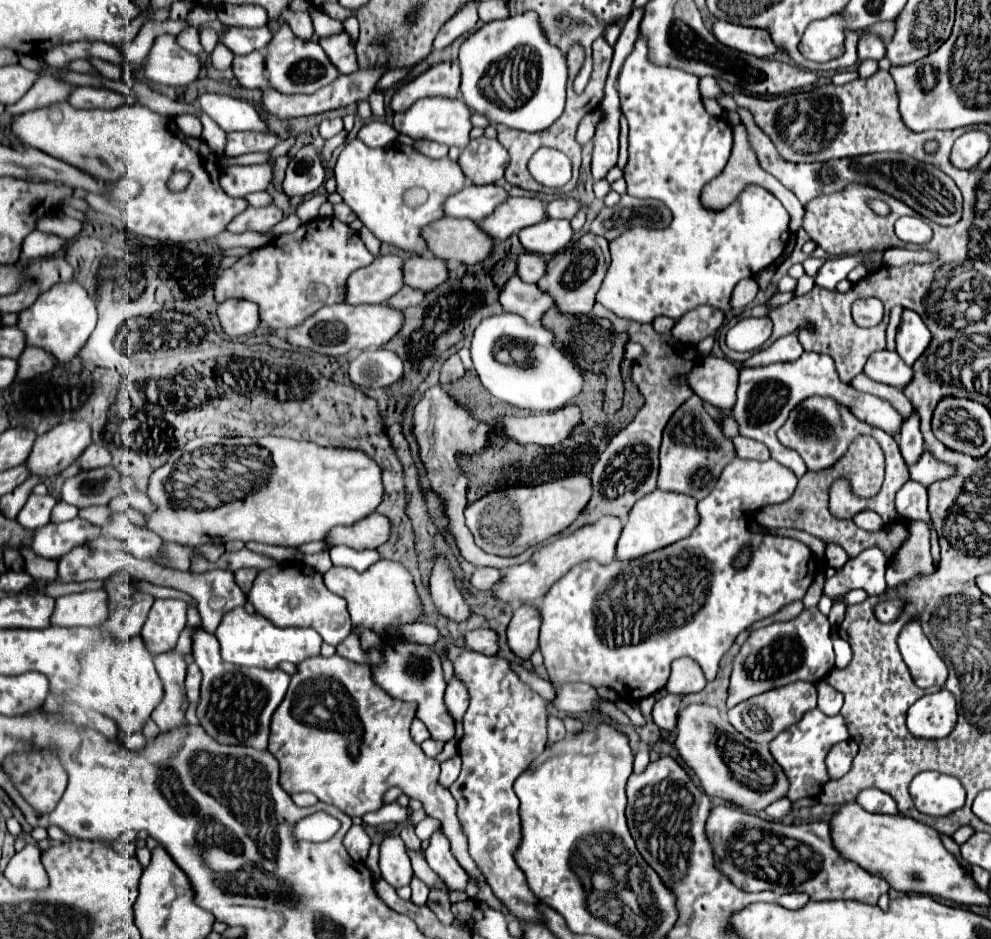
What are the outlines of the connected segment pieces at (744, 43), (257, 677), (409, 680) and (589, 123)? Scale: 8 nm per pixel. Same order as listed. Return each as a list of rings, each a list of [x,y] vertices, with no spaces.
[[[716,21],[710,31],[726,47],[734,47],[736,51],[742,51],[754,57],[770,57],[780,51],[772,43],[768,31],[742,27],[742,25],[734,25],[728,21]]]
[[[196,627],[192,631],[192,655],[202,671],[200,703],[196,715],[206,733],[226,745],[248,745],[256,749],[266,749],[270,717],[286,695],[290,675],[280,669],[260,671],[256,667],[238,667],[226,663],[220,657],[218,639],[202,627]]]
[[[380,559],[364,573],[356,573],[350,567],[332,567],[324,575],[324,583],[332,593],[346,599],[352,617],[352,635],[360,639],[362,649],[366,653],[376,649],[382,655],[380,663],[370,665],[374,683],[394,699],[416,703],[416,717],[428,727],[432,739],[450,741],[454,737],[454,719],[444,703],[446,681],[442,657],[434,647],[418,645],[400,633],[402,625],[416,623],[424,617],[424,607],[410,571],[396,561]]]
[[[594,111],[594,113],[588,113],[588,115],[582,119],[582,123],[580,123],[580,127],[578,127],[578,133],[576,133],[576,141],[578,141],[580,145],[586,145],[586,143],[592,139],[594,127],[596,127],[596,123],[598,123],[598,115],[600,115],[600,111]]]

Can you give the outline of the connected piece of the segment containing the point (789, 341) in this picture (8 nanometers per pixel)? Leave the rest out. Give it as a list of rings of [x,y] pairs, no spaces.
[[[796,335],[780,337],[770,347],[756,351],[750,359],[746,359],[746,367],[758,367],[758,365],[770,365],[778,361],[796,361],[804,349],[798,343]]]

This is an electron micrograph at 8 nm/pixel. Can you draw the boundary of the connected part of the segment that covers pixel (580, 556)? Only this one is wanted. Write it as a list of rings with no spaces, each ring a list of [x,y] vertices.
[[[606,515],[606,517],[600,517],[596,523],[590,523],[590,525],[584,525],[580,529],[576,529],[568,537],[562,537],[554,543],[544,545],[542,549],[538,549],[530,557],[530,561],[526,561],[522,565],[516,565],[516,567],[510,567],[506,571],[504,579],[494,589],[494,597],[502,599],[502,601],[508,601],[508,603],[512,603],[514,599],[520,599],[522,603],[538,605],[544,599],[544,595],[550,591],[550,587],[560,577],[564,577],[574,565],[578,565],[582,561],[588,561],[588,559],[598,559],[600,563],[610,563],[614,559],[616,543],[618,543],[620,533],[622,533],[622,519]]]

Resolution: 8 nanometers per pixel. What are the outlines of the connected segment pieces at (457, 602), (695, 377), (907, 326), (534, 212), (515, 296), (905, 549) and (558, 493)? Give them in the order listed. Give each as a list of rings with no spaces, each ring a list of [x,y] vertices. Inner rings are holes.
[[[444,555],[434,557],[434,567],[430,575],[430,593],[438,611],[448,619],[464,621],[470,615],[464,595],[456,585],[454,571],[450,569],[450,561]]]
[[[704,357],[688,375],[688,383],[696,395],[708,401],[722,413],[722,429],[728,437],[738,435],[738,423],[732,417],[732,403],[736,403],[738,369],[730,359]]]
[[[904,309],[902,323],[896,335],[896,351],[904,359],[904,363],[912,367],[918,361],[918,357],[928,349],[930,341],[932,335],[924,325],[924,321],[920,319],[920,315],[910,309]]]
[[[510,197],[488,219],[480,221],[480,227],[492,235],[492,239],[508,239],[528,225],[536,225],[546,219],[546,203],[536,197]]]
[[[512,277],[500,293],[500,303],[504,311],[522,315],[532,325],[540,325],[542,315],[552,307],[554,299],[536,283],[524,283],[522,279]]]
[[[910,521],[908,539],[890,559],[885,572],[888,587],[896,587],[912,575],[932,573],[934,561],[930,555],[930,529],[924,521]]]
[[[572,473],[564,479],[556,479],[536,487],[512,487],[512,497],[504,497],[504,491],[492,491],[466,507],[466,525],[470,527],[476,545],[500,557],[516,557],[528,547],[538,545],[552,535],[564,531],[592,499],[590,473]]]

